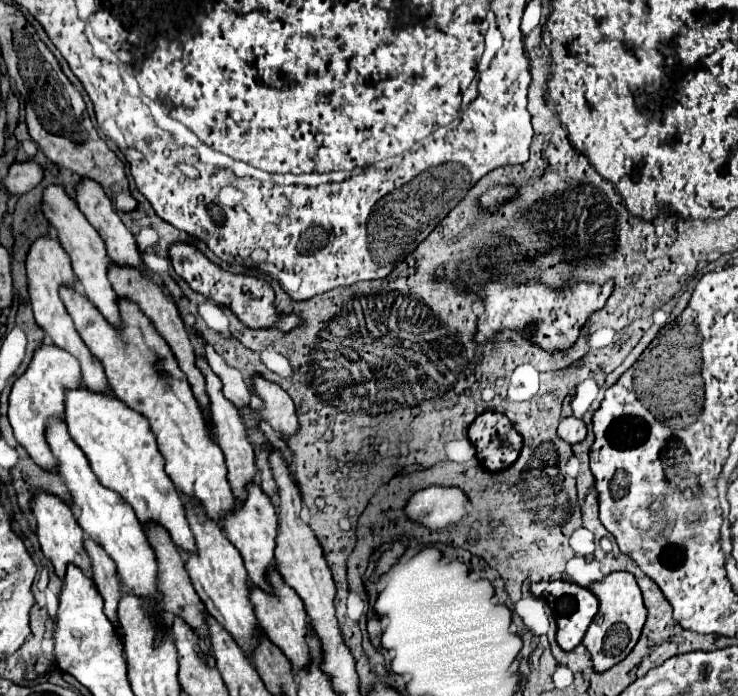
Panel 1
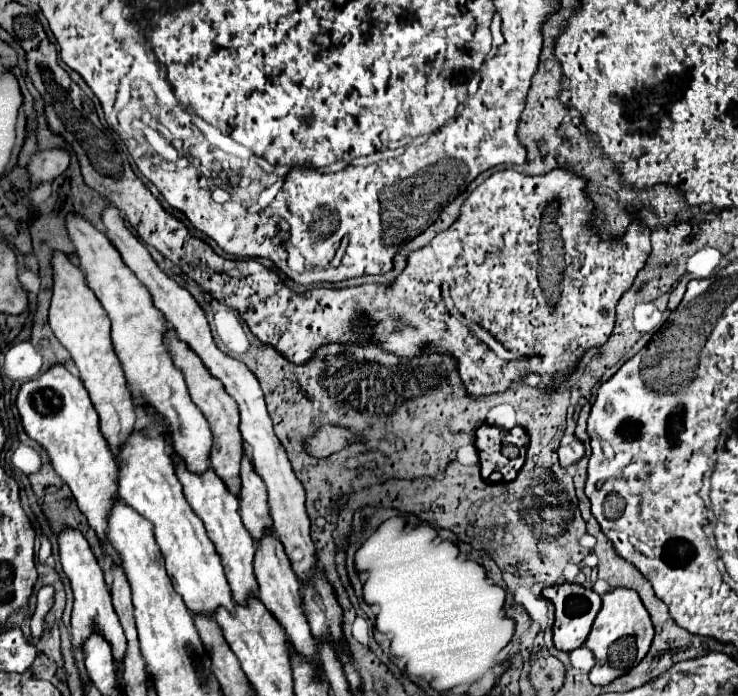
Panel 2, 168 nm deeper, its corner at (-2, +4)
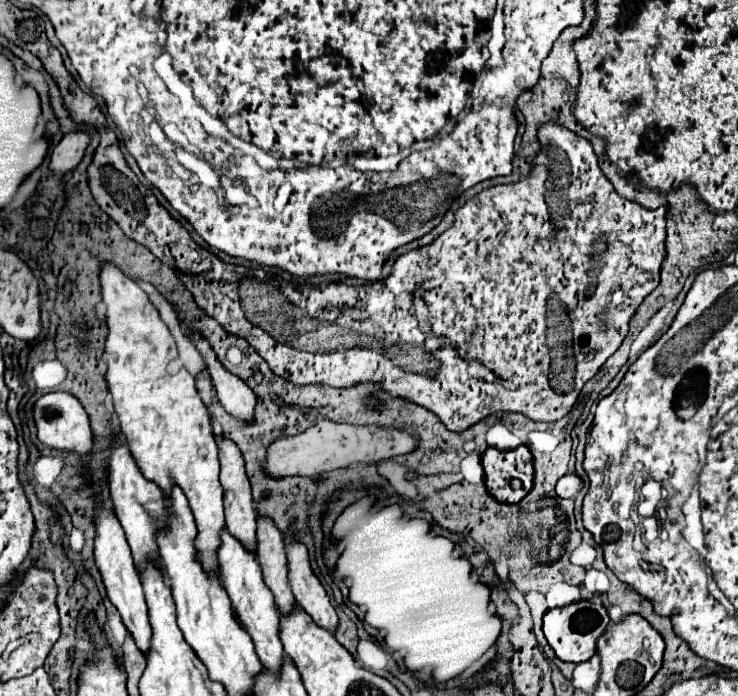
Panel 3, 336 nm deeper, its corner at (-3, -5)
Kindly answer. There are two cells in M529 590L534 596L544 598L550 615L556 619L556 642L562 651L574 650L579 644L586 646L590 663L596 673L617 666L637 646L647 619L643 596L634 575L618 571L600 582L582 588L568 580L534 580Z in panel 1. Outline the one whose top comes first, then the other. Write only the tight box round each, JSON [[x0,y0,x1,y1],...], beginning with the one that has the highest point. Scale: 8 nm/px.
[[581,572,647,673],[529,580,599,651]]

